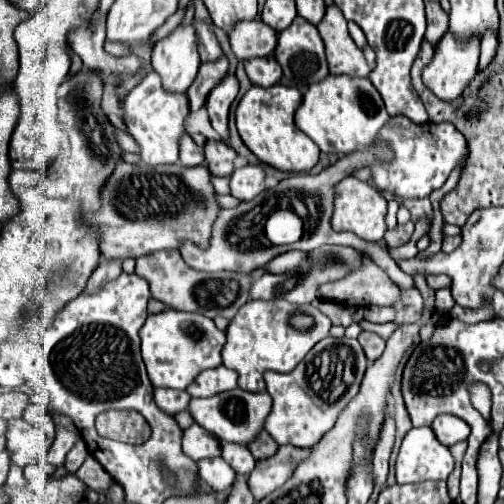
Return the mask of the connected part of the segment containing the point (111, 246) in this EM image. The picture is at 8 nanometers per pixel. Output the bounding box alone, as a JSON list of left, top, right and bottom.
[88,162,222,258]

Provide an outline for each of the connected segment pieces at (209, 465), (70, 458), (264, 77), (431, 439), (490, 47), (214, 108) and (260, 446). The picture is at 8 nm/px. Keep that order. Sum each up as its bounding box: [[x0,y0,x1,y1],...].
[[198,458,236,492],[66,438,90,472],[246,56,282,88],[396,428,454,484],[478,32,498,70],[206,76,238,140],[248,432,278,460]]

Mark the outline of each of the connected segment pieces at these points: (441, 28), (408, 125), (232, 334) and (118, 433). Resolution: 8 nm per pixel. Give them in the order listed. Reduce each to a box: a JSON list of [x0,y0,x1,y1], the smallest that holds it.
[[424,2,448,48],[372,116,466,198],[222,300,332,392],[96,410,150,444]]

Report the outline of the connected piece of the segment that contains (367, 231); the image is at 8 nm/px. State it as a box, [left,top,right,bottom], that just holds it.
[332,176,386,242]

